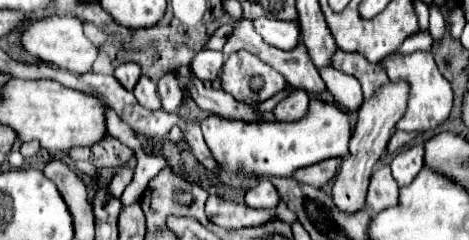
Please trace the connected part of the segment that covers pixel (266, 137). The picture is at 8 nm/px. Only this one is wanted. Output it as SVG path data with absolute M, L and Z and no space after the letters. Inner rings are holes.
M312 100L312 112L298 122L264 122L260 126L240 124L210 114L200 122L204 140L218 164L218 180L230 188L248 190L258 184L260 176L292 176L294 170L328 160L348 156L348 140L352 136L348 116L336 104Z

